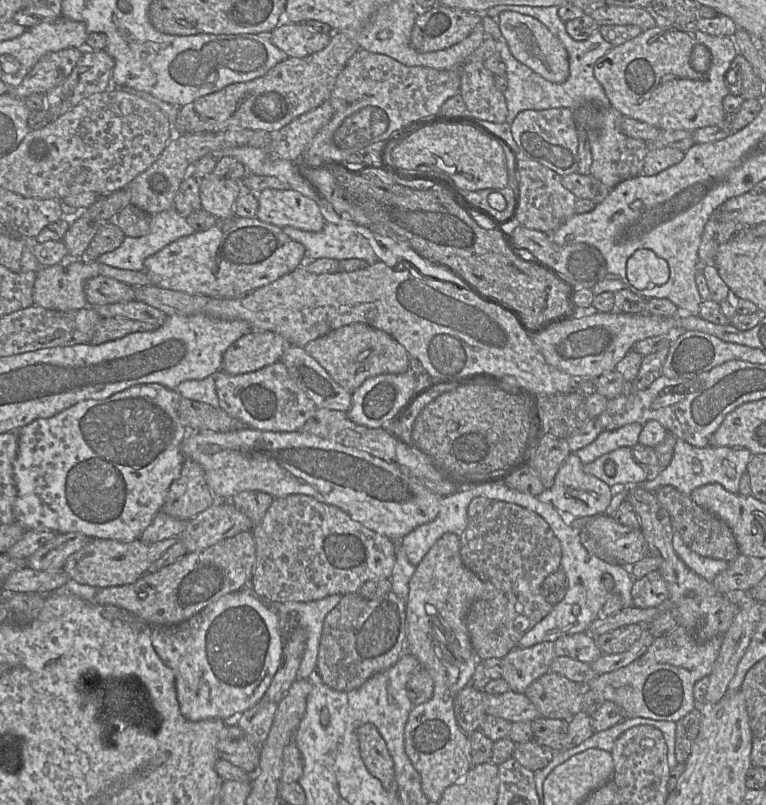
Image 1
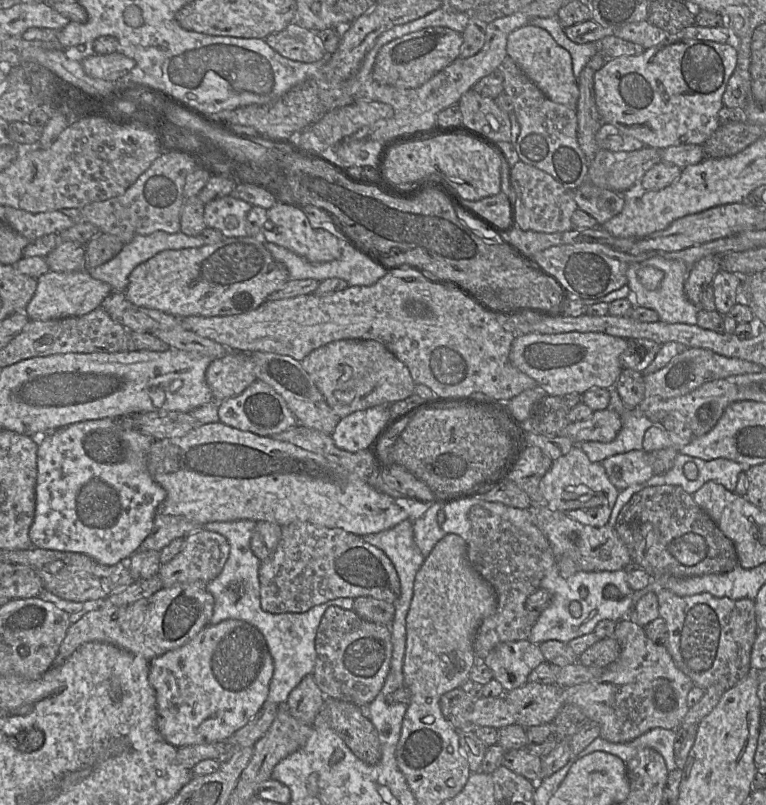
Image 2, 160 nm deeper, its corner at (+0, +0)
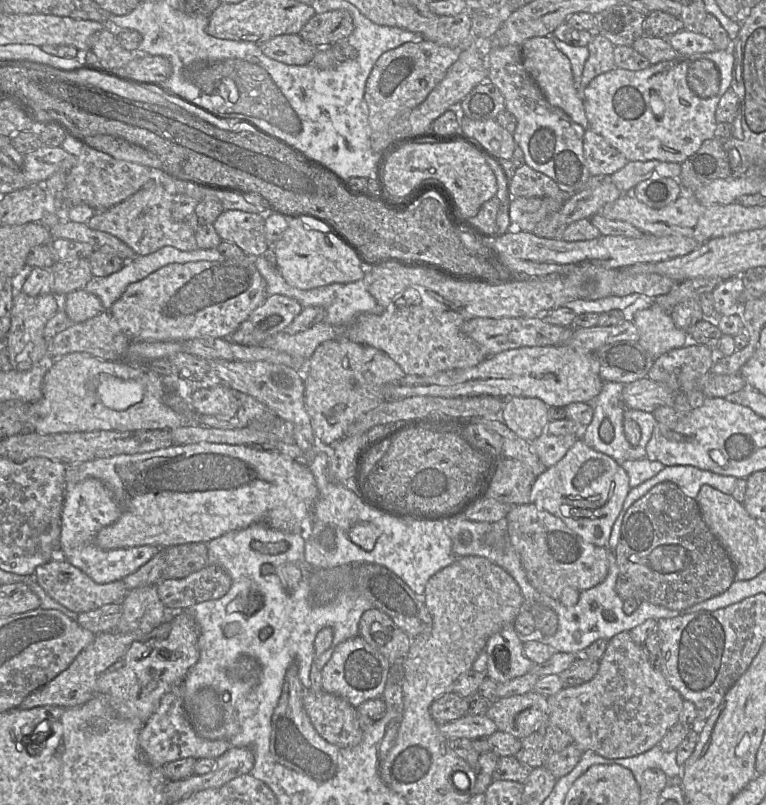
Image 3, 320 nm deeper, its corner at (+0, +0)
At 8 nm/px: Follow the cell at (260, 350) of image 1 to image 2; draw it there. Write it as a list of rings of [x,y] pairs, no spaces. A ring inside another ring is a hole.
[[[230,351],[222,358],[213,360],[206,370],[206,382],[211,389],[213,399],[218,403],[240,395],[250,384],[256,380],[254,363],[250,353]]]

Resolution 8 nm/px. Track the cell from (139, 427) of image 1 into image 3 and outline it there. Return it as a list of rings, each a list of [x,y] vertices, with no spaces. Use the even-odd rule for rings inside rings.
[[[98,479],[66,481],[60,492],[60,500],[60,531],[53,560],[69,563],[94,582],[105,584],[120,581],[149,561],[160,550],[151,545],[105,550],[92,543],[94,535],[101,528],[112,524],[121,515],[121,509],[108,489]]]

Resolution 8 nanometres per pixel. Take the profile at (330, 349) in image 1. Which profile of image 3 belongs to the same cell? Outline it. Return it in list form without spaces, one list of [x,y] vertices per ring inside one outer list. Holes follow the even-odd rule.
[[[347,340],[320,344],[306,363],[304,402],[314,434],[321,446],[345,436],[348,427],[384,402],[383,388],[405,377],[405,372],[385,352]]]

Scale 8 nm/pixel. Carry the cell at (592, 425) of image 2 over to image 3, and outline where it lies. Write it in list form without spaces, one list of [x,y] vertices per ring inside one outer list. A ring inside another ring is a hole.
[[[544,432],[530,442],[530,449],[549,468],[559,462],[578,439],[573,434],[555,436]]]

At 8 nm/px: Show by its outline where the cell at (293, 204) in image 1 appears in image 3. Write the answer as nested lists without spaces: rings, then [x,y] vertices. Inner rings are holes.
[[[306,219],[288,220],[288,227],[281,238],[270,248],[273,263],[284,280],[292,287],[310,290],[333,283],[352,283],[364,278],[367,268],[363,267],[354,252],[333,234],[312,228]]]

